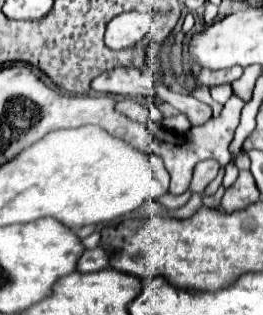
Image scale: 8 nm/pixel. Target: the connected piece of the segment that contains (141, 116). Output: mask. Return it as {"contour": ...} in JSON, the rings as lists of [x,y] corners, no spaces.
{"contour":[[[121,100],[121,102],[117,102],[115,110],[121,112],[121,114],[125,114],[127,118],[131,118],[135,122],[147,122],[149,120],[147,106],[145,104],[139,104],[135,100]]]}

